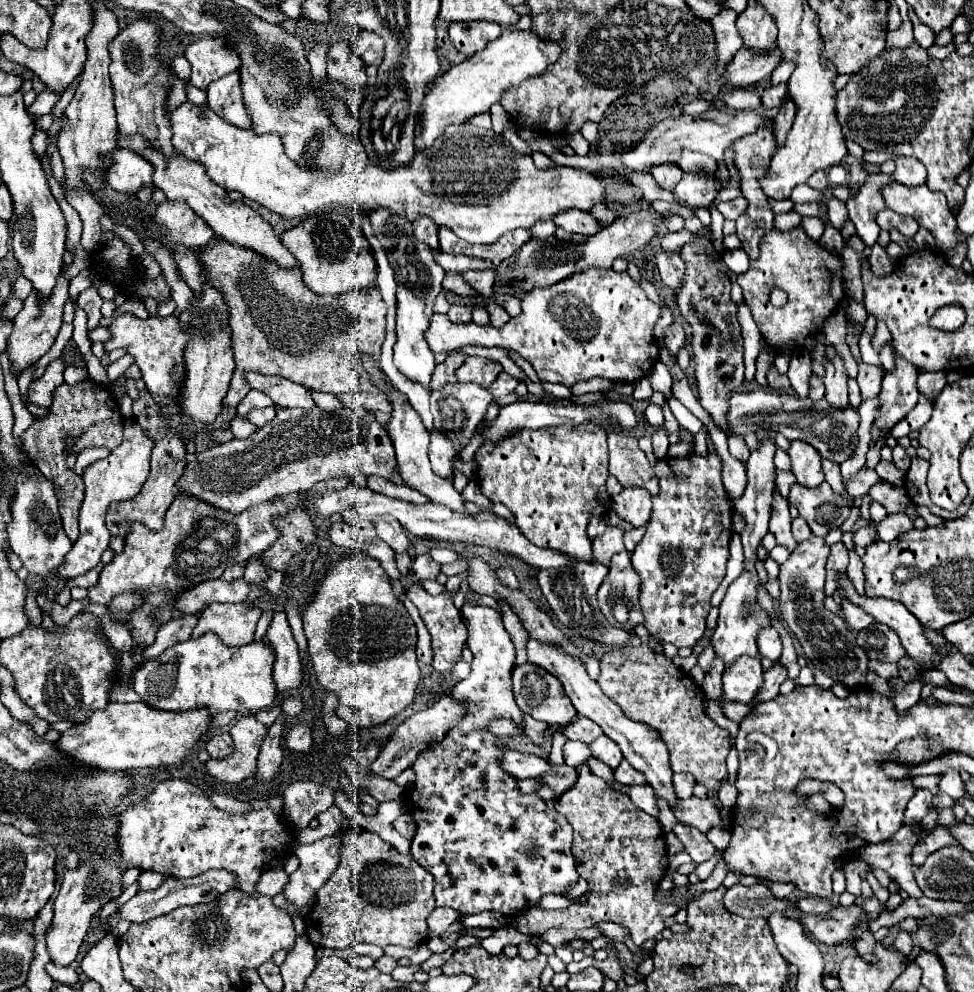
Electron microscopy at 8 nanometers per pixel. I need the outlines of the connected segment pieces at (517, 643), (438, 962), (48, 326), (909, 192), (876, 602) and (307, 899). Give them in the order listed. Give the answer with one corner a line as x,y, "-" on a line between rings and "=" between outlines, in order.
496,600
502,609
502,621
505,629
508,631
514,646
516,647
516,659
514,666
521,665
527,662
526,655
526,637
528,634
523,629
517,615
512,611
506,601
=
448,949
446,953
442,953
442,955
432,955
430,959
426,959
422,965
420,965
420,969
422,971
428,971
428,969
432,969
432,967
442,967
444,965
444,961
448,961
450,957
452,957
452,953
454,953
454,949
=
66,251
64,253
64,265
62,265
60,277
56,279
56,289
52,291
52,297
48,297
48,301
44,301
44,305
40,305
40,301
36,301
36,293
30,293
28,299
24,301
22,311
14,317
14,331
12,331
10,339
8,339
8,355
10,355
10,361
14,365
14,373
16,375
20,375
20,371
26,369
30,363
38,361
52,347
52,343
54,343
54,339
56,339
56,335
60,331
64,303
70,297
68,295
70,281
66,279
66,267
72,261
74,261
74,253
72,251
=
890,183
882,189
882,195
886,199
886,207
900,215
914,217
920,227
926,227
934,235
938,249
948,251
956,247
956,217
948,211
946,197
942,193
930,191
926,185
908,189
906,185
=
836,573
836,581
838,581
838,593
848,599
850,603
862,607
868,615
872,615
876,621
882,621
886,625
890,625
900,641
904,641
904,647
908,651
908,655
916,657
924,669
932,669
936,657
936,649
928,643
928,639
922,633
922,625
920,621
916,621
916,617
900,603
896,601
888,601
882,597
866,597
860,595
854,585
852,579
846,573
=
338,831
336,835
324,837
312,845
298,845
296,857
300,859
300,865
284,885
284,897
294,905
298,915
312,905
314,893
336,869
340,837
342,833

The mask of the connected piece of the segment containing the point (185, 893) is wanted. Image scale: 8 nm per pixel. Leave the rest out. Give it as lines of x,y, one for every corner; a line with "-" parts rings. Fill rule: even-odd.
208,869
202,875
190,877
190,879
176,879
168,877
156,891
146,891
146,893
136,893
128,903
120,907
120,915
128,919
130,923
142,923
160,915
166,915
174,911
180,905
196,905
196,903
210,903
228,889
236,887
236,877
234,873
228,873
226,869

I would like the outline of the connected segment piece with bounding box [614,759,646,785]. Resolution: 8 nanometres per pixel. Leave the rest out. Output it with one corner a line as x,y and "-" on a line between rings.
626,759
614,769
614,777
624,785
646,785
644,777
640,777
640,773
632,765
628,765

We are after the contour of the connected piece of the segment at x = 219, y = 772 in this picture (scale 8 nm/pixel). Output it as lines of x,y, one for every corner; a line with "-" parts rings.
254,715
240,717
232,727
230,735
234,739
236,751
226,759
210,759
204,763
206,771
224,783
240,783
244,777
256,773
256,757
260,743
266,737
268,727
260,723

